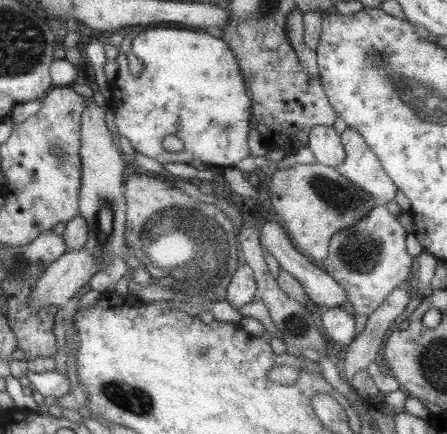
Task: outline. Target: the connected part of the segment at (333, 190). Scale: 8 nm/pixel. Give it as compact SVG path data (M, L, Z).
M317 162L274 168L270 171L270 177L271 210L294 248L314 263L328 256L328 245L335 230L347 228L366 218L378 204L372 194L347 181L334 167Z

